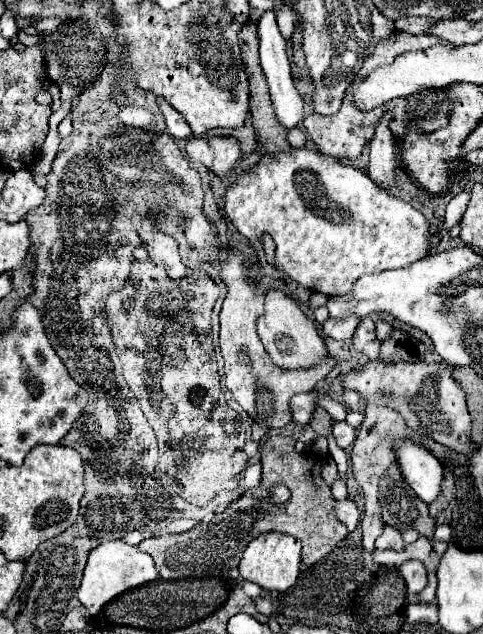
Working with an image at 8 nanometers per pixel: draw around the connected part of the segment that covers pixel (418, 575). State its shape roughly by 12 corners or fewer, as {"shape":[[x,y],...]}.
{"shape":[[405,561],[401,575],[409,593],[427,585],[427,567]]}

